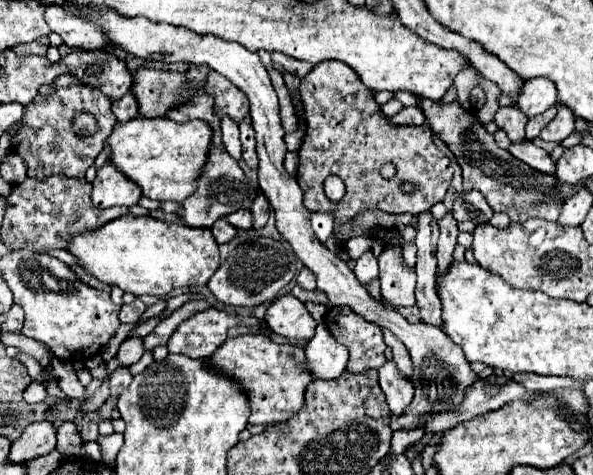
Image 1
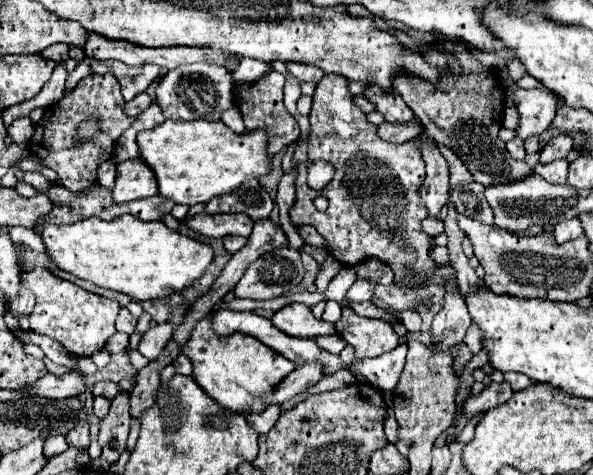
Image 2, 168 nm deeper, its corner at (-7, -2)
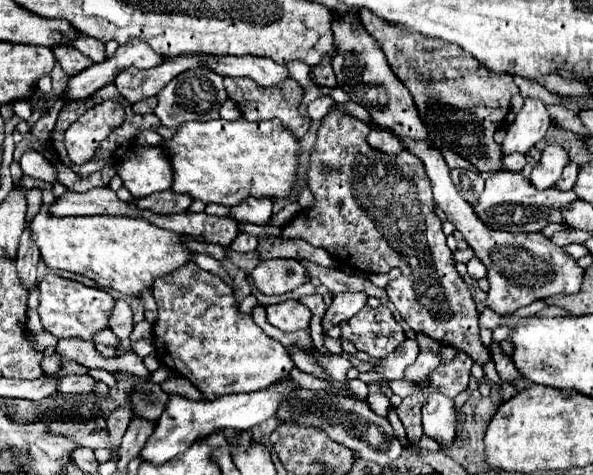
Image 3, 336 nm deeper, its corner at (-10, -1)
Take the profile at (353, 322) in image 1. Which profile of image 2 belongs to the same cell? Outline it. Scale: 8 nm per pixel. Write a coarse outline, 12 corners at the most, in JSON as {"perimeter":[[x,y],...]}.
{"perimeter":[[342,310],[336,332],[356,358],[380,356],[400,344],[388,322]]}

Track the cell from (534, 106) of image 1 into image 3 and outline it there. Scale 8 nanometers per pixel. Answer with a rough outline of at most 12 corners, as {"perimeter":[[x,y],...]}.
{"perimeter":[[525,99],[501,145],[527,153],[551,127],[541,99]]}

